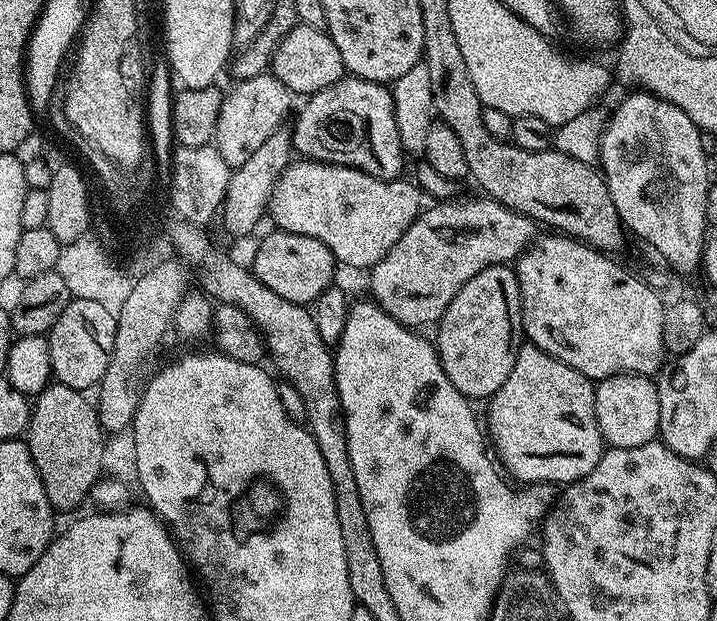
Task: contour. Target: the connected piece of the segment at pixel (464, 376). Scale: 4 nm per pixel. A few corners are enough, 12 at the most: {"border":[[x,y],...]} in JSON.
{"border":[[515,267],[484,268],[434,343],[473,402],[510,378],[525,339]]}

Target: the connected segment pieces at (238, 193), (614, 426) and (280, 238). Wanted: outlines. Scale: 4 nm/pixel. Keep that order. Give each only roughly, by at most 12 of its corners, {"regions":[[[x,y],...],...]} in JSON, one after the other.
{"regions":[[[292,133],[270,134],[234,169],[224,228],[244,236],[265,219],[293,163]],[[651,375],[599,381],[594,410],[605,445],[659,437]],[[272,230],[250,271],[305,306],[338,261],[318,238]]]}

